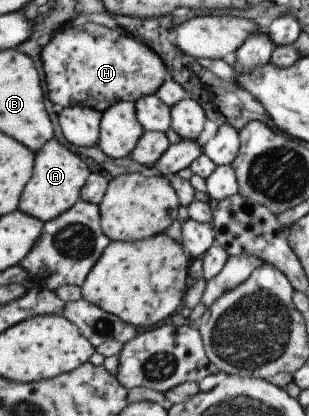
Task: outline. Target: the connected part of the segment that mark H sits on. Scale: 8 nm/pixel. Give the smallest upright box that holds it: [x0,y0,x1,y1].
[40,20,167,113]

